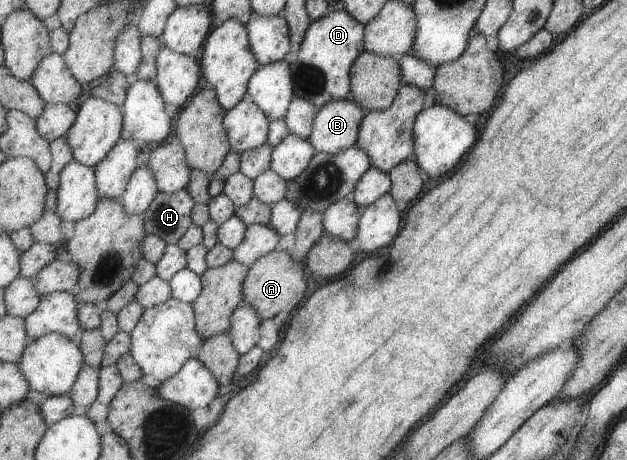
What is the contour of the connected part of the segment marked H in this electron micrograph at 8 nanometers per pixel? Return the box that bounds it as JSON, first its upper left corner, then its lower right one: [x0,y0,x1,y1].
[144,189,195,244]

